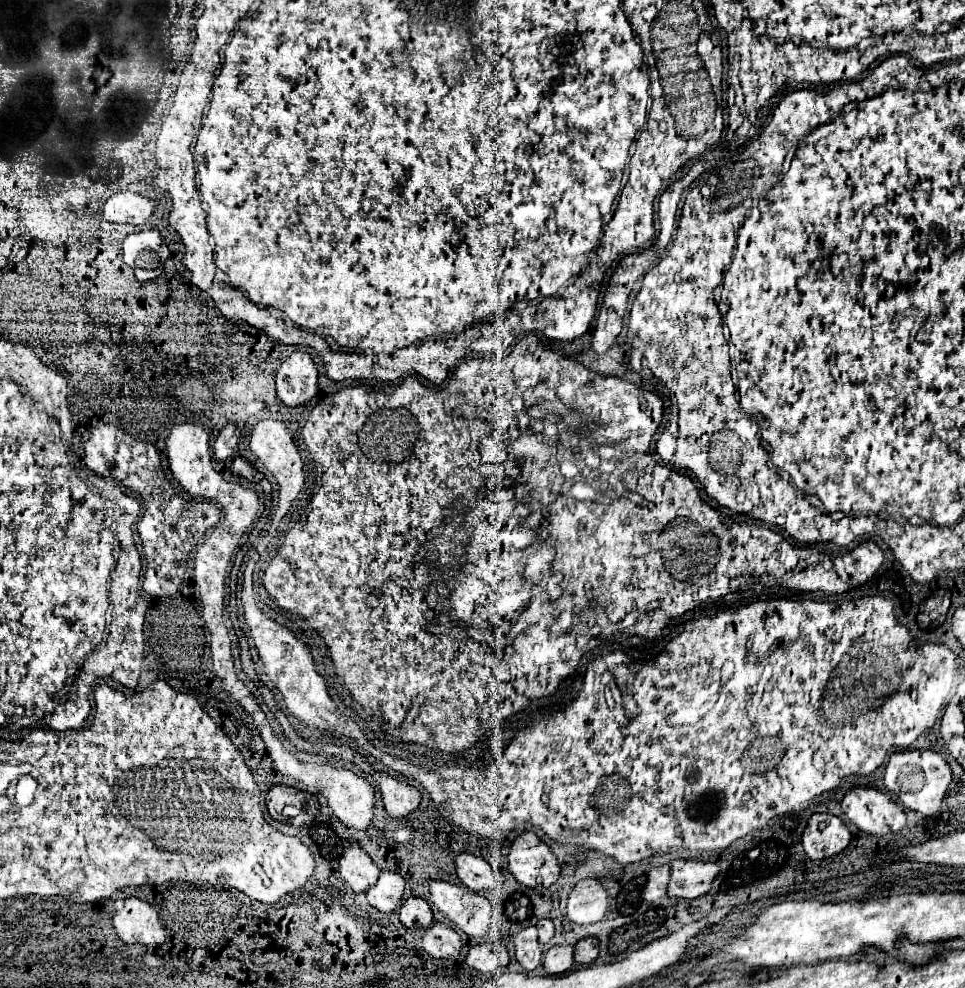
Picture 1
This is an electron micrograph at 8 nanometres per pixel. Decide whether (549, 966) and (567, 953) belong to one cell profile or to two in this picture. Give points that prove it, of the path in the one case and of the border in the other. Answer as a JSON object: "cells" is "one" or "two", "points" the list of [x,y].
{"cells":"one","points":[[558,960]]}

